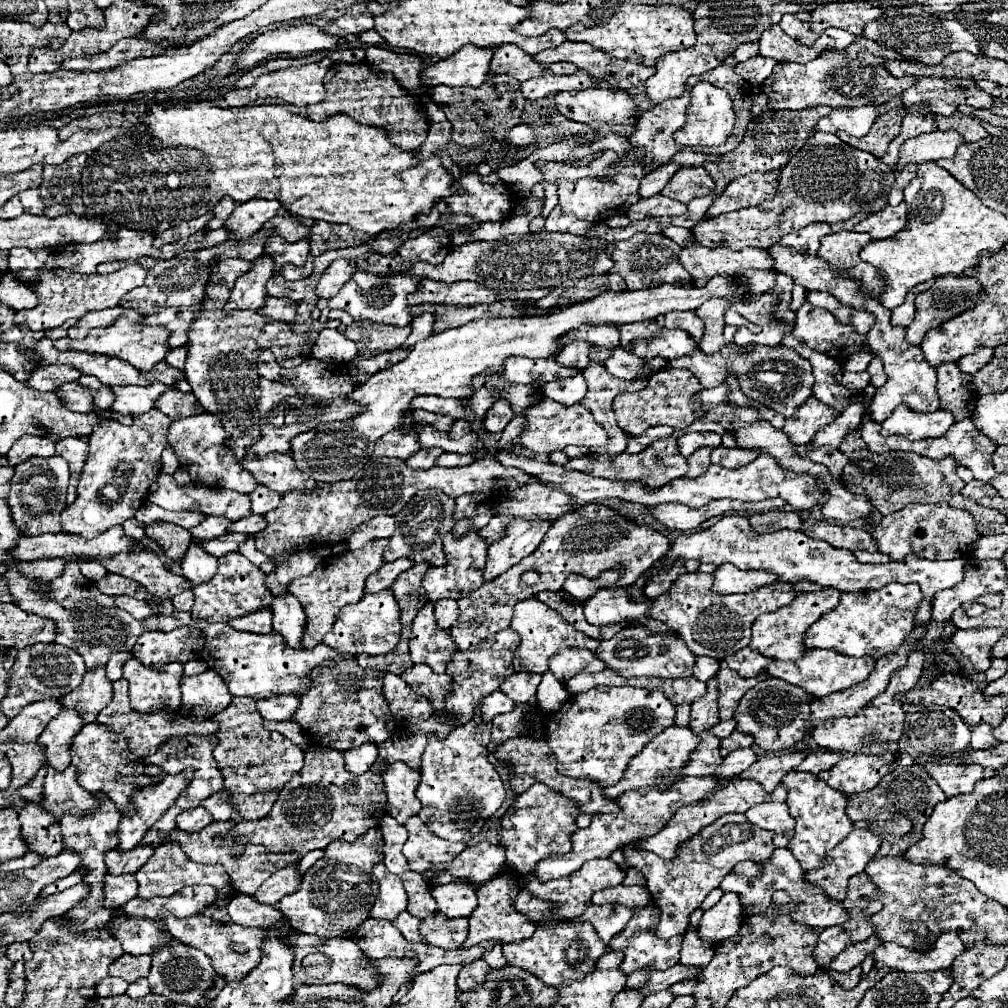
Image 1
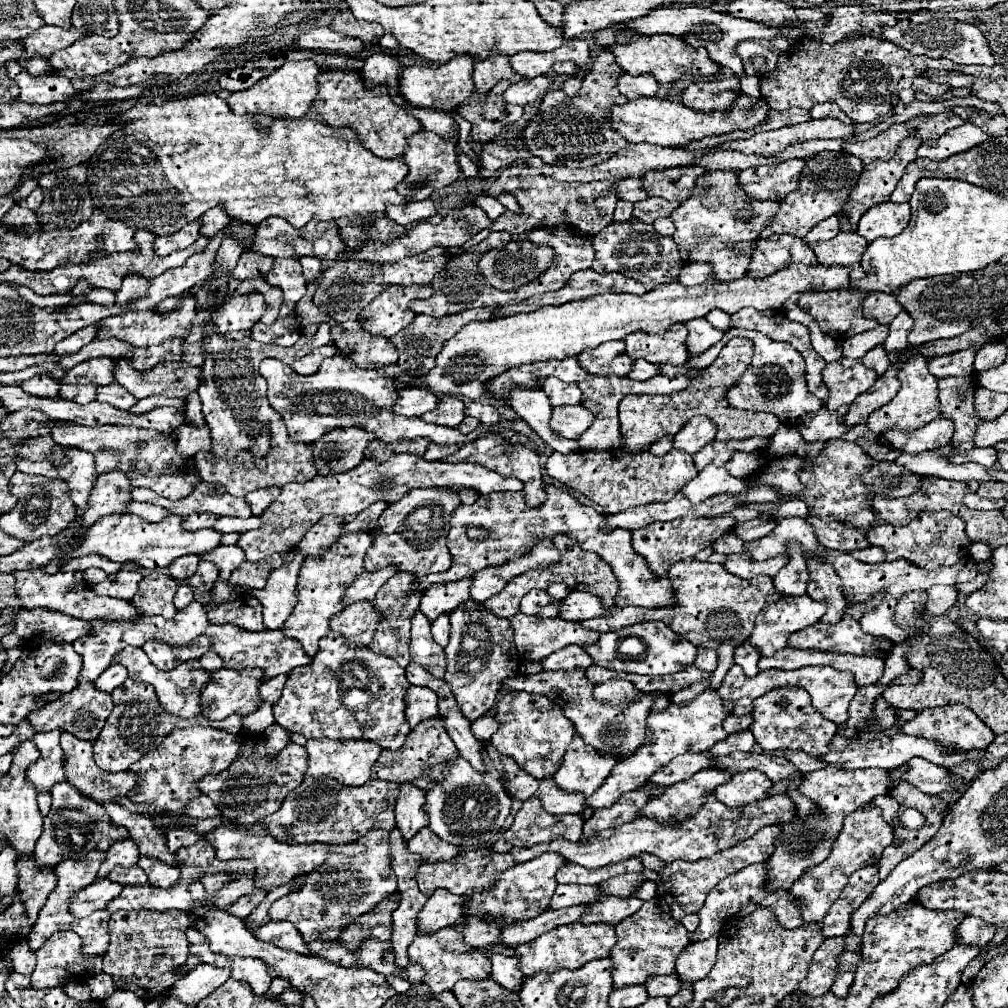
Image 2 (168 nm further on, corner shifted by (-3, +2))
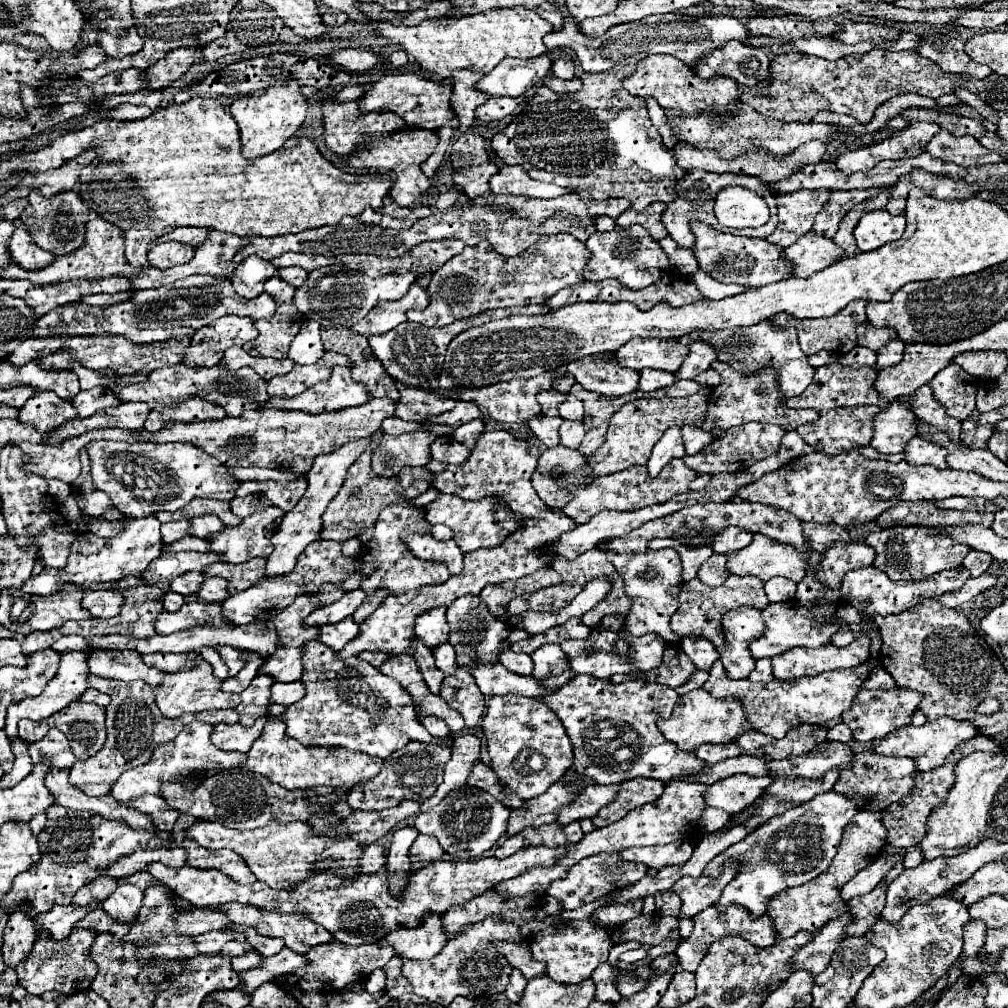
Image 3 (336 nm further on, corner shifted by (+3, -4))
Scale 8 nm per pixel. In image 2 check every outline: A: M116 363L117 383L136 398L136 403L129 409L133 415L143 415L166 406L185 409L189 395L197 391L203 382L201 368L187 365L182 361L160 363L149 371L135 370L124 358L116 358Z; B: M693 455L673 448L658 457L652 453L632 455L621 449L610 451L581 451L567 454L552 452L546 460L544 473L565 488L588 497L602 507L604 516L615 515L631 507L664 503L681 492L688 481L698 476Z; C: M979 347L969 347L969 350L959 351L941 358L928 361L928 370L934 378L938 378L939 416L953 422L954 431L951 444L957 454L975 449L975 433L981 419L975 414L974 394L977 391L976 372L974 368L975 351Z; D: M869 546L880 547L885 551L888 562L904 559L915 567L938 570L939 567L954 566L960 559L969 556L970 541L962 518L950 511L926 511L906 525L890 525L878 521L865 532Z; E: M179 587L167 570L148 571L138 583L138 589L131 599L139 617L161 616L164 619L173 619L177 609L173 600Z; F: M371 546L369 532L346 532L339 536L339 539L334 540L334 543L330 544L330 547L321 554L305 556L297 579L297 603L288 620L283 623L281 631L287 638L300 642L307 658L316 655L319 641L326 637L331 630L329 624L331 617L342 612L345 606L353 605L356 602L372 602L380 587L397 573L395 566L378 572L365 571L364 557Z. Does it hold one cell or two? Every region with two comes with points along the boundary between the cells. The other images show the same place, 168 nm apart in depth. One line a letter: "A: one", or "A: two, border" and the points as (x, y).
A: two, border (136, 400), (152, 394), (162, 394), (166, 397), (179, 398), (185, 403)
B: one
C: two, border (939, 380), (943, 377), (968, 376), (975, 380)
D: one
E: one
F: two, border (364, 569), (341, 596), (341, 603), (344, 606)

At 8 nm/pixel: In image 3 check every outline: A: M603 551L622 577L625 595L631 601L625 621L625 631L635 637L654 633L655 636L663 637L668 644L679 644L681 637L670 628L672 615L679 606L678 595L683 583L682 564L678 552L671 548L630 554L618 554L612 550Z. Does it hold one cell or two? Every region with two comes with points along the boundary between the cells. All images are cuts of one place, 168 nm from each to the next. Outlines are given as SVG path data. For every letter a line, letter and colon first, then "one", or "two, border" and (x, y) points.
A: one

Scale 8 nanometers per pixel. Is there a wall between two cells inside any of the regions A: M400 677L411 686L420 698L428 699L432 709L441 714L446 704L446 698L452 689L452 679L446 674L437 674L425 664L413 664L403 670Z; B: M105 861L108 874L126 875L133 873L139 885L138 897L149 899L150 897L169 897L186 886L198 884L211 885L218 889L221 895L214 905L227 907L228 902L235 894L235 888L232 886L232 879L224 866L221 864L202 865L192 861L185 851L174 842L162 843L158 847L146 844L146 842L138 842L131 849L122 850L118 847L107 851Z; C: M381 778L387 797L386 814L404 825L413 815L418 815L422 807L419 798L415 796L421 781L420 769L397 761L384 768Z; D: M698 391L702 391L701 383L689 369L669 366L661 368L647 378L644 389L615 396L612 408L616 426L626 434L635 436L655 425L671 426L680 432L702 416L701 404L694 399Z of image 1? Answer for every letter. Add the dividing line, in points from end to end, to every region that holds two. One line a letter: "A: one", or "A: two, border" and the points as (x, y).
A: one
B: two, border (154, 848), (151, 856), (133, 873)
C: one
D: one

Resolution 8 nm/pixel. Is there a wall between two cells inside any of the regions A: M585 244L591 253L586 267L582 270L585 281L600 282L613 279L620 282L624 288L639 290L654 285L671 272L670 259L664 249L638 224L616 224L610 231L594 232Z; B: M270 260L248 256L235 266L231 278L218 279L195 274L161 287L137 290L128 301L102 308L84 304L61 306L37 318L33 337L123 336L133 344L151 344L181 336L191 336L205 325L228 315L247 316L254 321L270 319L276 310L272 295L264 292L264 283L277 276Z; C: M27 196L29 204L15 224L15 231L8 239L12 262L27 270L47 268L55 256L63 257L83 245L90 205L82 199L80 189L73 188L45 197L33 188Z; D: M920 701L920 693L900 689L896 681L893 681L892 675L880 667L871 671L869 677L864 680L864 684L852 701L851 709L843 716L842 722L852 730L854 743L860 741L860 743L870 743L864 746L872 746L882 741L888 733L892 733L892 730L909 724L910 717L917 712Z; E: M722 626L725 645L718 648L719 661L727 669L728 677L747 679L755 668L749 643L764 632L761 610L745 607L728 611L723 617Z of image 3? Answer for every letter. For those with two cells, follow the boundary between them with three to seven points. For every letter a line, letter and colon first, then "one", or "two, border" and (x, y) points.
A: one
B: two, border (231, 278), (233, 289), (240, 296), (248, 299), (263, 292)
C: two, border (18, 221), (27, 227), (33, 242), (48, 250), (54, 256)
D: two, border (897, 686), (889, 689), (860, 690)
E: one

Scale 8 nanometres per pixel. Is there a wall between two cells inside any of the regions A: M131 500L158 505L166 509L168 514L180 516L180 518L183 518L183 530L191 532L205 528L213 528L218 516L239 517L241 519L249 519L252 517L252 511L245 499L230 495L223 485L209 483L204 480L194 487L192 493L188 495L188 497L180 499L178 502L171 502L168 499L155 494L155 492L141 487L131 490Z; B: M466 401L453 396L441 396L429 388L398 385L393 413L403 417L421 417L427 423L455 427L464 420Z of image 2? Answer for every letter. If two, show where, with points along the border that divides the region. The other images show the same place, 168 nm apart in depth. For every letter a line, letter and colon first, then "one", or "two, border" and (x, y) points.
A: two, border (219, 515), (206, 511), (195, 511), (183, 518)
B: two, border (440, 397), (437, 400), (437, 405), (421, 416)

